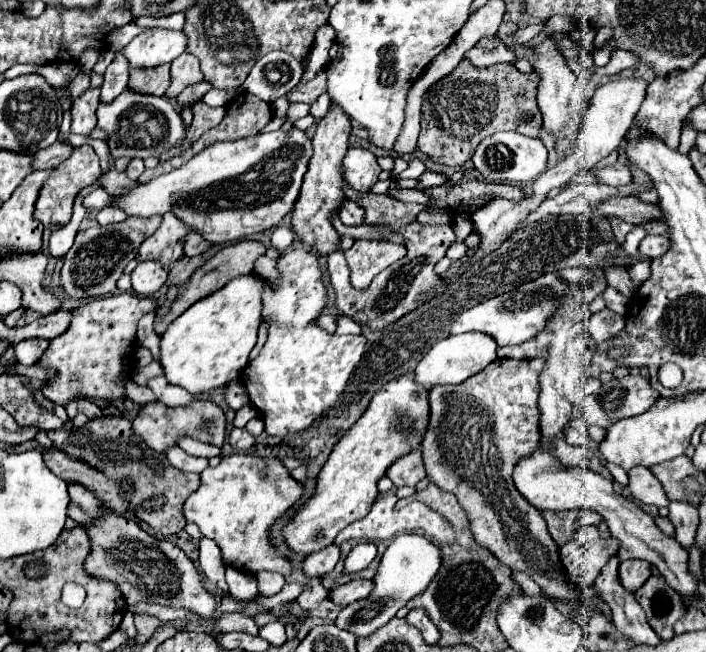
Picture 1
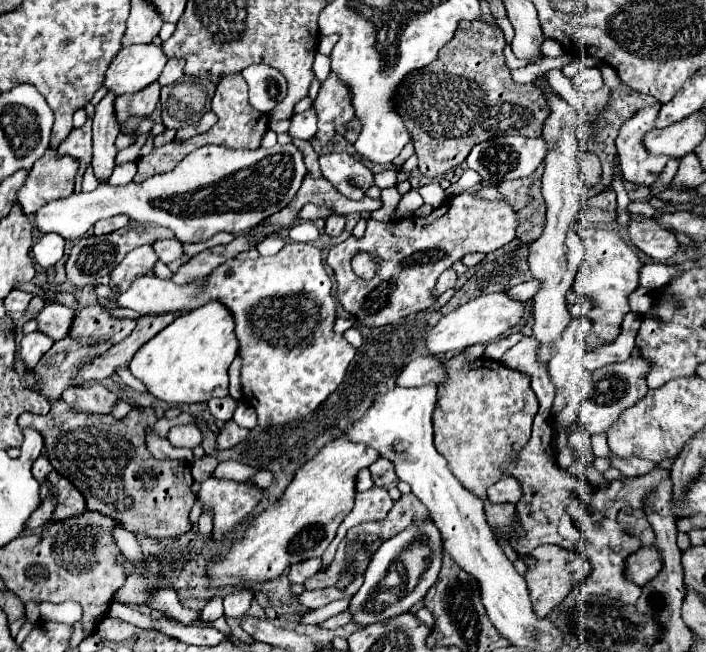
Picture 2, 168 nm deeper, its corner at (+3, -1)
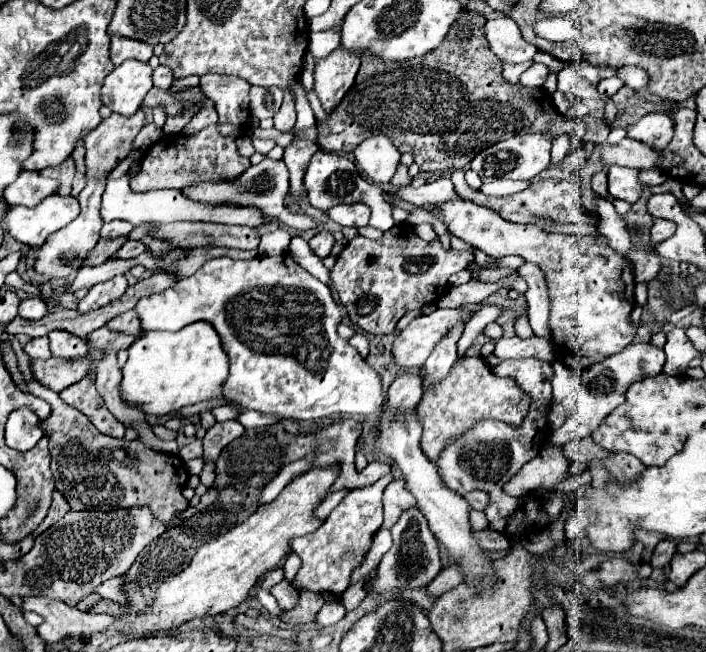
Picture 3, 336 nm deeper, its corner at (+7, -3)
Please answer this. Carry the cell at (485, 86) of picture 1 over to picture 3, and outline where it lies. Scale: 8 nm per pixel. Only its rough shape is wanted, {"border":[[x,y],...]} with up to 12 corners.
{"border":[[483,18],[417,60],[361,58],[325,152],[385,132],[421,172],[515,134],[573,134],[509,84]]}

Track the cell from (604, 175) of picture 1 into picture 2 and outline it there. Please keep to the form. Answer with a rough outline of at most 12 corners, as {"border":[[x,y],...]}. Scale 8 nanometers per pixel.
{"border":[[591,154],[581,164],[581,178],[587,186],[601,182],[601,162]]}

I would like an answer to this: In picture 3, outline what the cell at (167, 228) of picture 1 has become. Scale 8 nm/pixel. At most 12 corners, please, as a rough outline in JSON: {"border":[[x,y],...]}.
{"border":[[125,276],[95,284],[79,300],[77,312],[85,314],[121,298],[127,290]]}

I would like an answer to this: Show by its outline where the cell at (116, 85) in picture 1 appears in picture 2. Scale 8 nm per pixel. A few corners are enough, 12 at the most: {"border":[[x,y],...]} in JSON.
{"border":[[115,94],[93,116],[93,172],[105,182],[115,168],[119,134]]}

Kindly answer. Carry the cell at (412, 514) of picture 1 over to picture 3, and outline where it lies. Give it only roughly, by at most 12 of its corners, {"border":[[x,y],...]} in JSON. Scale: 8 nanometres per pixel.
{"border":[[351,490],[289,544],[295,592],[343,596],[383,524],[383,490]]}

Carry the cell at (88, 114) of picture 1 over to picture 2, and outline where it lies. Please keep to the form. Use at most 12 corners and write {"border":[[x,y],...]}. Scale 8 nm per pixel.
{"border":[[91,118],[73,128],[61,142],[59,154],[79,160],[75,192],[81,192],[83,172],[89,168]]}

